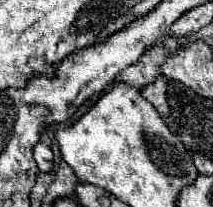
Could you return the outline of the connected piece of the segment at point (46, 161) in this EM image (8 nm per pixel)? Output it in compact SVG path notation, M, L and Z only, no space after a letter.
M39 142L39 144L33 148L33 158L35 158L37 168L39 168L41 172L49 172L49 170L51 170L51 166L53 166L53 154L51 154L49 146L45 146L45 144Z

